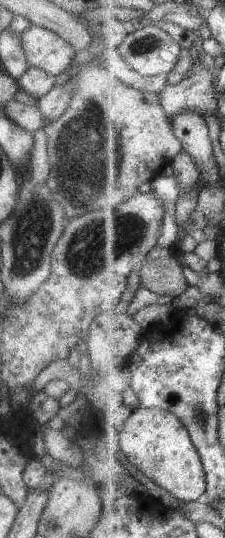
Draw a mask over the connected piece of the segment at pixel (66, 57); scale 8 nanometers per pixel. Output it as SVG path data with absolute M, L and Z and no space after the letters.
M33 25L19 35L19 41L28 67L55 77L68 66L74 66L77 52L53 31Z

